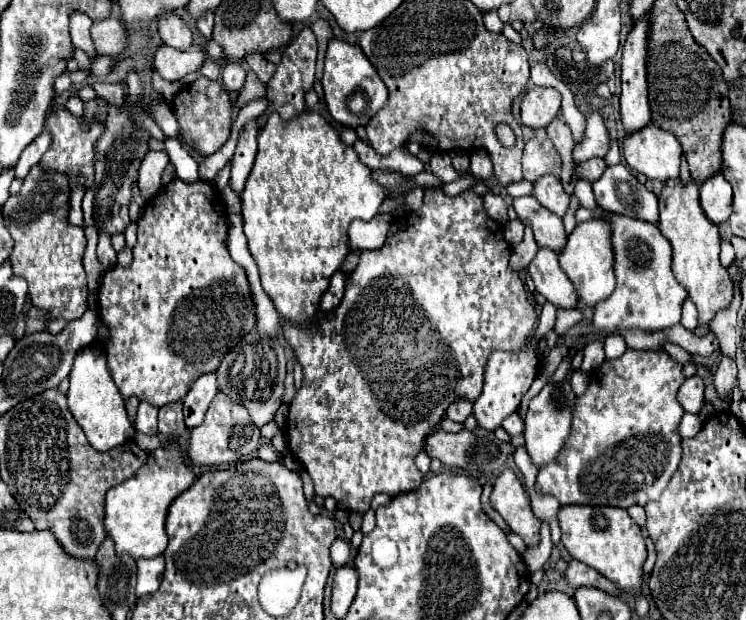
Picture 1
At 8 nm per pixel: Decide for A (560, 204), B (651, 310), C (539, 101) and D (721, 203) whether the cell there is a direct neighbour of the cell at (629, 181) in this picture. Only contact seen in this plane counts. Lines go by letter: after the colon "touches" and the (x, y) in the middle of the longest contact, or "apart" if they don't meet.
A: apart
B: touches (636, 218)
C: apart
D: apart

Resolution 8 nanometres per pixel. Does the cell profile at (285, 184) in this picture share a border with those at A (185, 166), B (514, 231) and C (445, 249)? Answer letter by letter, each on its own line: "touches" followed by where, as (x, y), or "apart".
A: apart
B: apart
C: touches (303, 322)

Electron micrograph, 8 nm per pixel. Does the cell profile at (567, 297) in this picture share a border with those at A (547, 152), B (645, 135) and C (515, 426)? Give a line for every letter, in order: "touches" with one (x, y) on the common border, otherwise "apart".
A: apart
B: apart
C: apart

